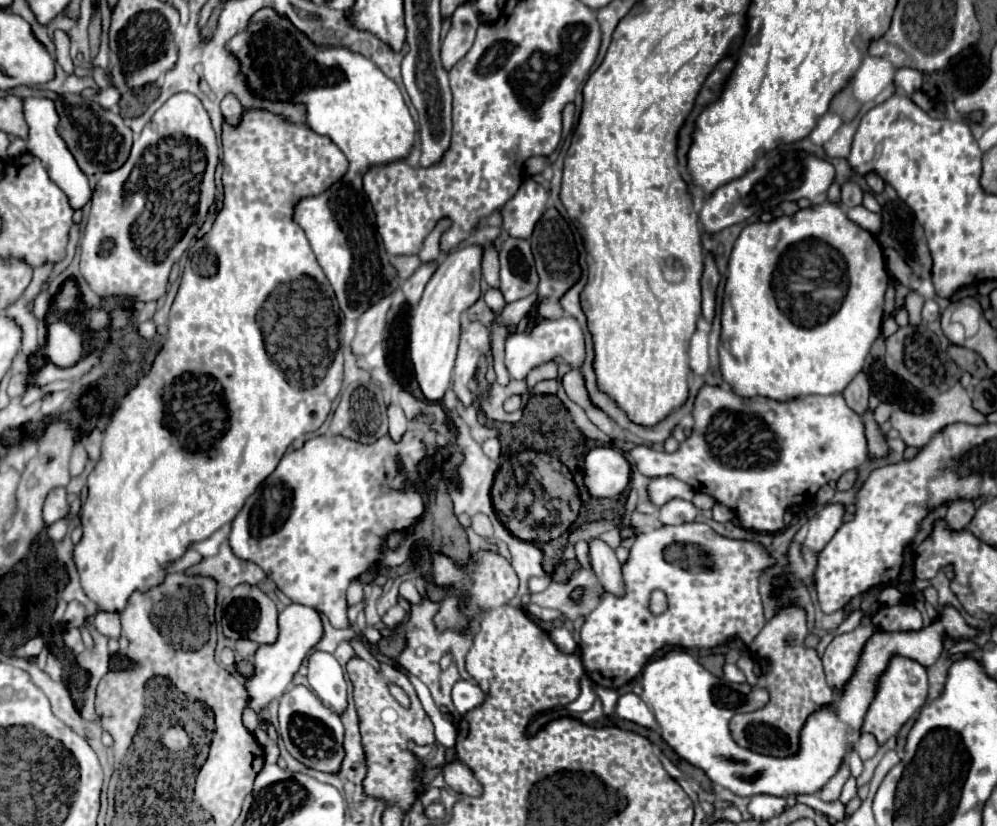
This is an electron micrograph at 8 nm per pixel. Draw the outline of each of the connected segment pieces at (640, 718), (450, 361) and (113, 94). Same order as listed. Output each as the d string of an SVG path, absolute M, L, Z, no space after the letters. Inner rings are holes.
M625 693L619 697L617 701L617 709L615 713L621 717L621 719L627 719L627 721L633 721L637 725L643 725L647 729L655 729L657 731L657 721L653 717L653 711L647 707L647 703L635 695L635 693Z
M467 245L449 253L439 267L435 269L433 277L429 279L419 305L411 314L409 335L409 356L415 365L415 375L419 387L427 401L443 403L443 393L451 383L451 373L457 357L459 337L461 337L461 315L477 303L481 297L481 259L483 259L481 245Z
M109 87L109 89L105 89L105 91L99 93L99 103L101 103L101 107L111 109L111 107L117 105L117 101L119 101L119 91L117 91L117 87Z

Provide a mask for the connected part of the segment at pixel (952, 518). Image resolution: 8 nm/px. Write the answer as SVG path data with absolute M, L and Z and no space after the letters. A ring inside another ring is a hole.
M955 499L951 501L949 505L949 511L947 511L947 523L951 529L955 531L961 531L969 525L969 521L973 519L975 515L975 505L973 501L967 501L967 499Z

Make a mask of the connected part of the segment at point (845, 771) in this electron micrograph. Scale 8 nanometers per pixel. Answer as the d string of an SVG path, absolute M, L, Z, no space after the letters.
M843 763L841 769L839 769L839 773L819 791L819 797L823 801L835 801L835 799L839 799L839 793L841 793L841 789L843 789L843 785L845 785L847 779L849 779L849 765Z

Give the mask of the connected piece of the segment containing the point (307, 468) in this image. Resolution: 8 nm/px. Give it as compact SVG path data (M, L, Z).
M417 415L401 441L393 441L389 433L369 445L341 435L333 439L319 435L305 441L301 449L285 453L277 469L257 487L235 517L229 533L231 549L241 559L257 563L275 587L293 603L317 609L327 615L331 625L337 629L353 629L355 623L349 621L345 603L349 583L381 559L383 541L391 531L405 531L413 527L425 513L425 501L417 485L417 467L441 449L437 433L427 429L431 423L431 415Z

